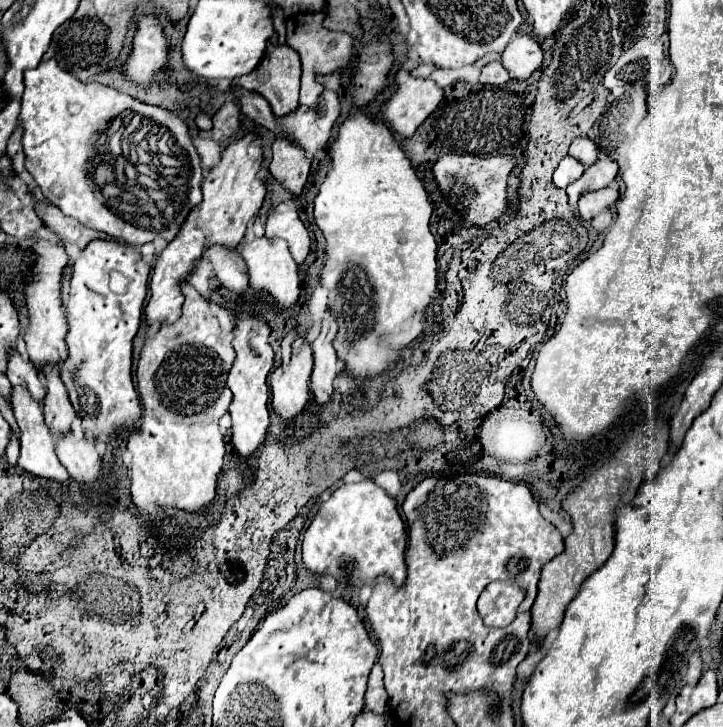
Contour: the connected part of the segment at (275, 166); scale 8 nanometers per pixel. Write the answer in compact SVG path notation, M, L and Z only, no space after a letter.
M278 139L272 145L272 163L270 163L270 173L272 177L292 195L292 197L300 197L306 181L308 181L308 173L310 173L310 159L306 157L306 153L302 149L298 149L296 145L292 145L286 139Z

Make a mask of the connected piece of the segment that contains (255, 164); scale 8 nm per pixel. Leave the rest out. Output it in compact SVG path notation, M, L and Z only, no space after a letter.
M246 133L240 141L230 143L222 151L222 161L202 181L202 193L204 193L202 203L190 211L180 233L176 235L174 241L168 243L168 247L162 251L160 259L152 269L150 301L144 309L148 325L174 323L180 317L180 307L184 303L182 283L186 283L188 277L194 273L196 265L204 259L204 251L210 245L222 245L226 249L238 247L250 219L258 215L266 195L266 185L264 181L258 179L260 167L262 167L260 139L252 133Z

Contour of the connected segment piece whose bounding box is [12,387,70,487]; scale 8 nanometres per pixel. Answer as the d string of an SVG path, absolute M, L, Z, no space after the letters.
M14 387L12 389L12 409L14 409L14 417L20 425L20 431L22 431L22 437L20 437L20 459L18 459L18 465L34 475L34 477L42 477L42 479L50 479L50 481L56 481L60 485L70 485L70 475L66 473L66 469L62 467L62 463L58 461L56 457L56 439L52 437L52 433L48 431L46 423L44 423L44 417L42 417L42 409L40 405L30 397L30 393L24 389L24 387Z

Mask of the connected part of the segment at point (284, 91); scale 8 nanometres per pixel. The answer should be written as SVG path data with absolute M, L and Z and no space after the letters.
M268 45L266 55L260 61L260 65L252 73L248 73L240 79L234 79L230 85L232 85L232 89L246 89L246 91L254 91L254 93L262 95L272 105L274 115L282 117L298 107L300 75L302 75L302 61L300 61L296 49L290 49L288 45Z

